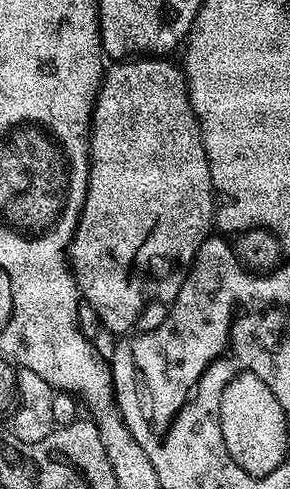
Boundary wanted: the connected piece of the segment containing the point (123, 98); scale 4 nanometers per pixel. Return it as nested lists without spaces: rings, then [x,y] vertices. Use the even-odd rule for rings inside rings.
[[[127,57],[111,62],[102,76],[102,87],[98,90],[98,100],[94,103],[94,118],[90,120],[90,180],[82,215],[78,218],[78,227],[74,230],[70,242],[68,258],[81,298],[90,303],[92,309],[96,309],[99,324],[115,337],[122,337],[137,321],[138,314],[145,309],[146,303],[153,299],[172,301],[178,296],[191,267],[194,266],[194,258],[200,245],[204,245],[204,241],[210,238],[216,223],[216,192],[210,172],[210,158],[206,155],[206,146],[202,140],[202,126],[192,109],[186,72],[179,64],[177,67],[176,64],[169,63],[170,61],[166,57]]]

